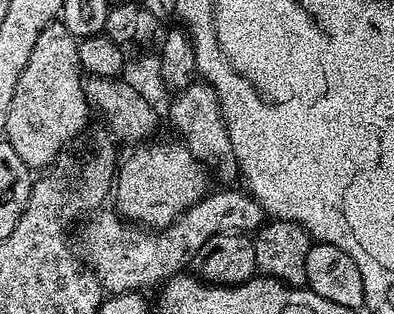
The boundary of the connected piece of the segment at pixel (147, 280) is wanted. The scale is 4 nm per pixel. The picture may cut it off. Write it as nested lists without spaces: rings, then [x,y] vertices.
[[[220,190],[224,191],[209,192],[170,226],[157,231],[147,231],[130,224],[112,211],[104,211],[102,215],[93,214],[83,224],[84,232],[80,235],[79,250],[83,262],[91,267],[107,294],[138,293],[156,285],[161,286],[189,268],[210,237],[223,234],[248,235],[263,226],[266,212],[251,194],[243,190]]]

